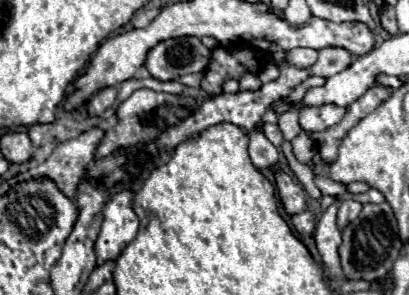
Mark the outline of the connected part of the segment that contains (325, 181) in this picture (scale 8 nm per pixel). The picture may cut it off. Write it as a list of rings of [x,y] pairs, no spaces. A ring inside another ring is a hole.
[[[314,176],[314,182],[316,182],[316,186],[320,188],[322,194],[336,196],[336,194],[344,194],[344,190],[346,190],[346,186],[342,182],[334,182],[328,176]]]

